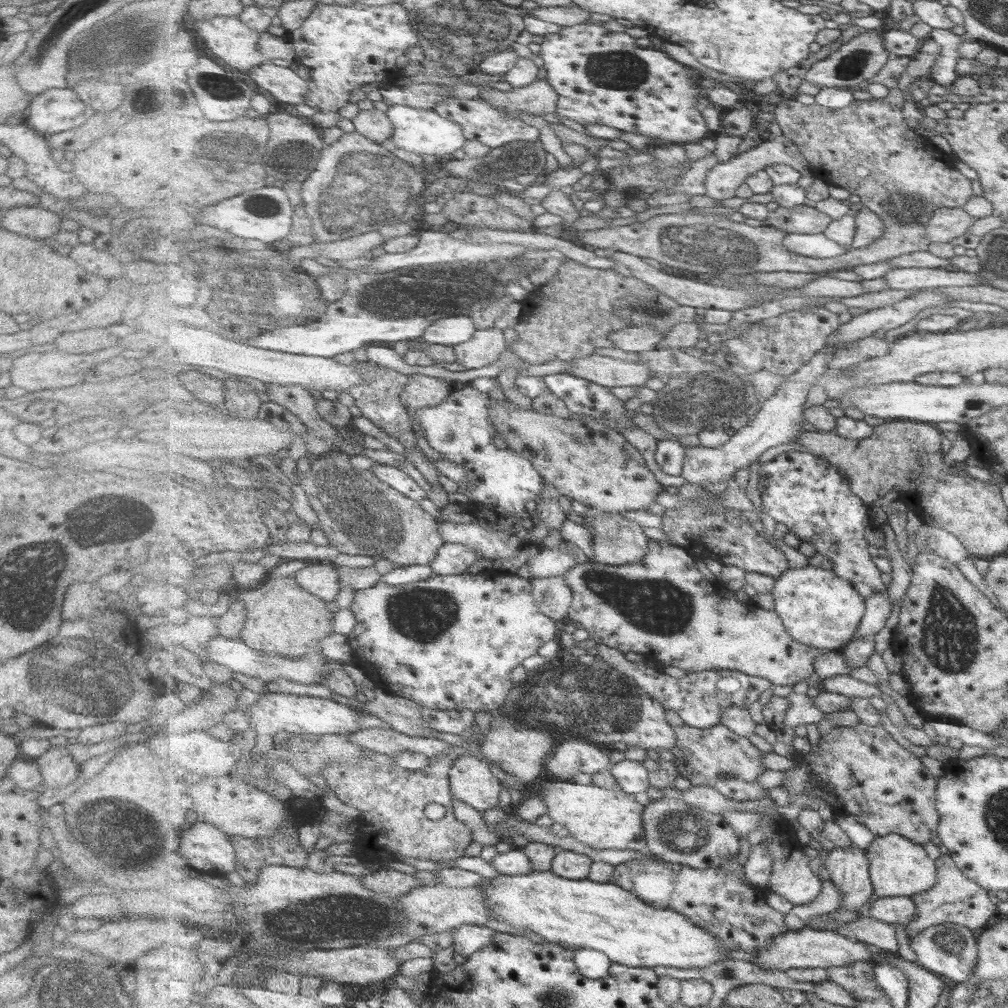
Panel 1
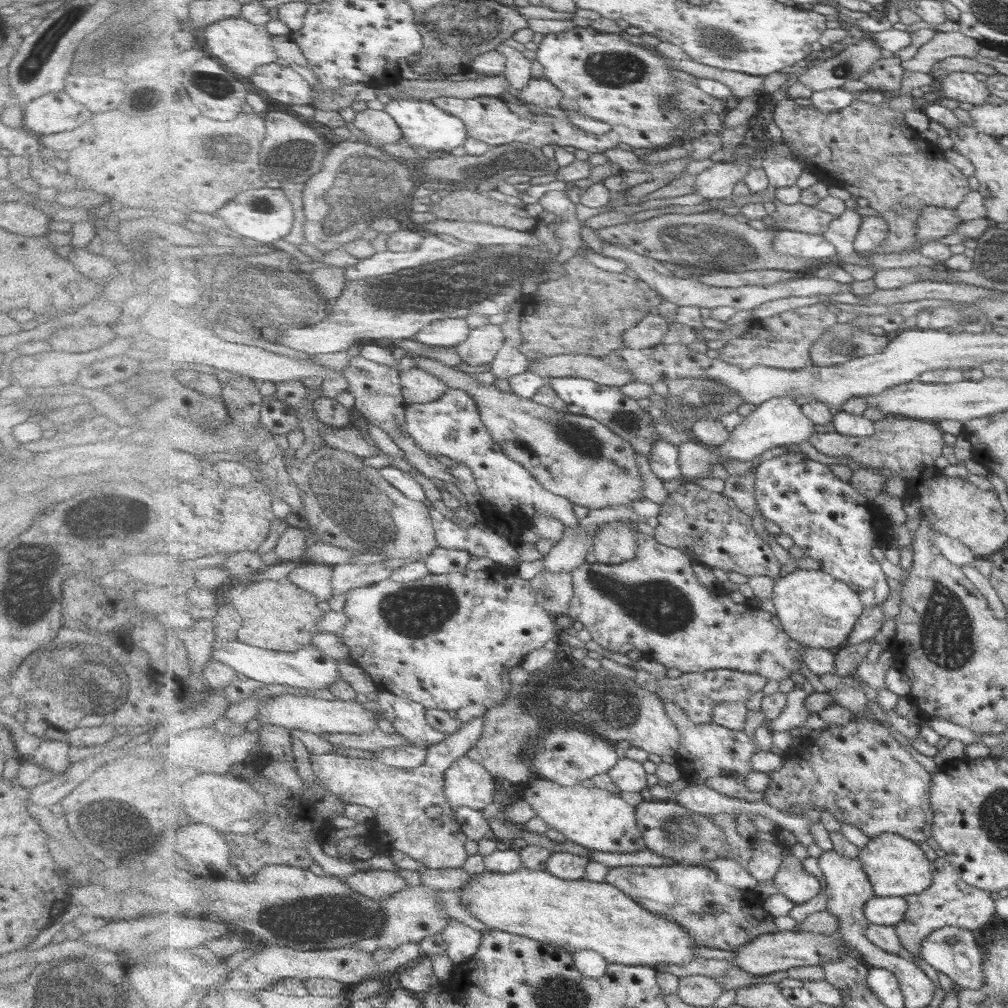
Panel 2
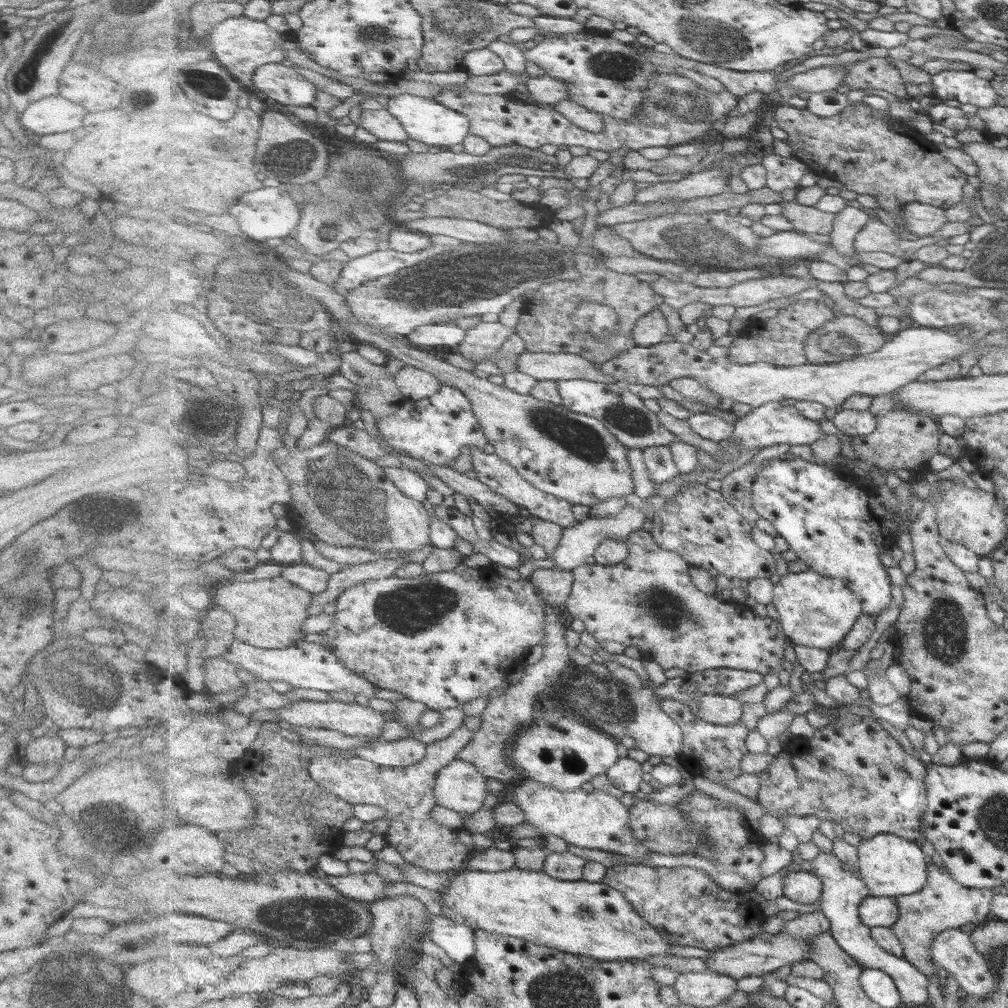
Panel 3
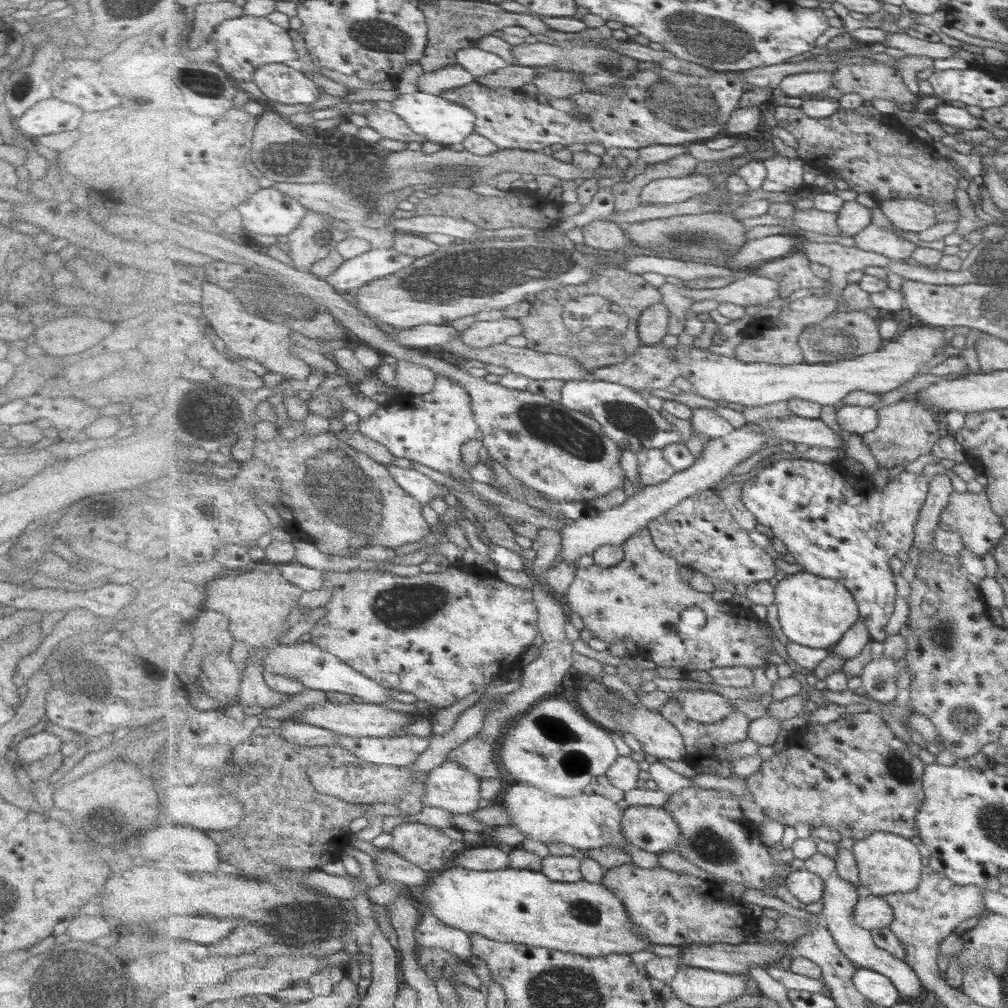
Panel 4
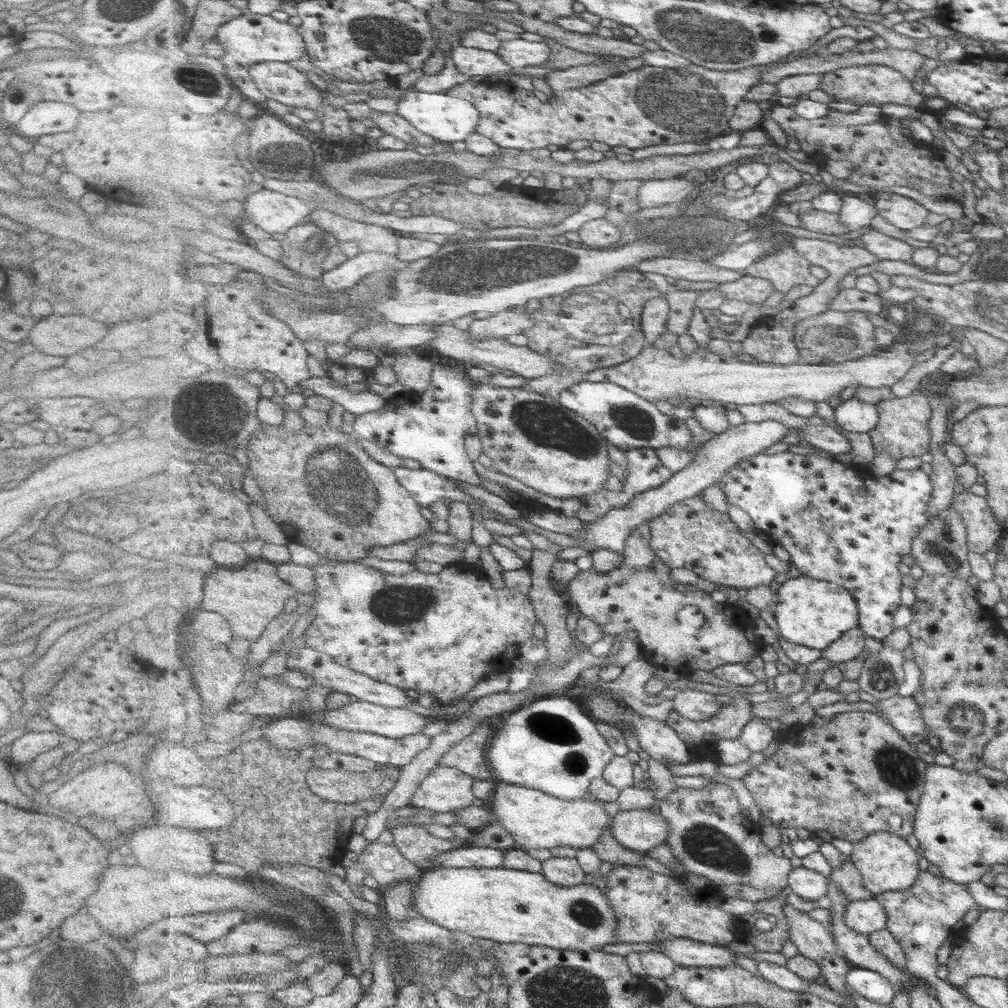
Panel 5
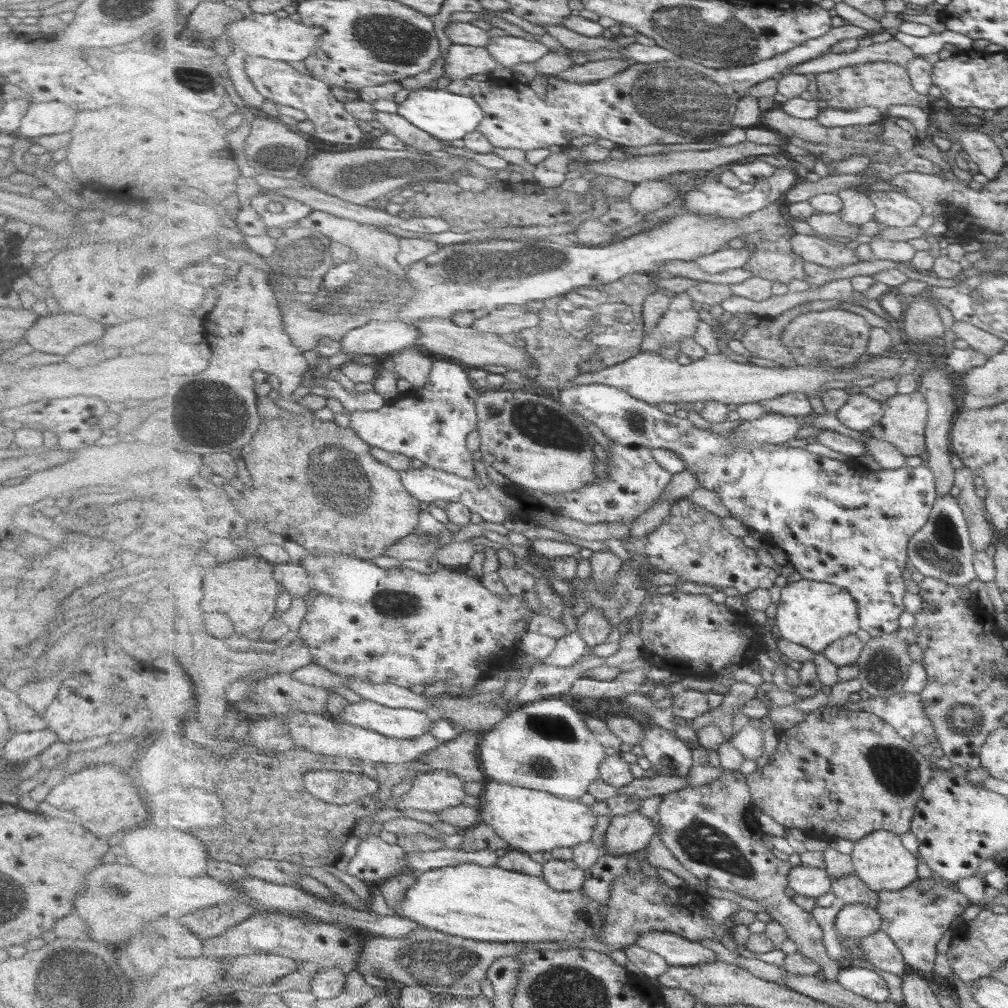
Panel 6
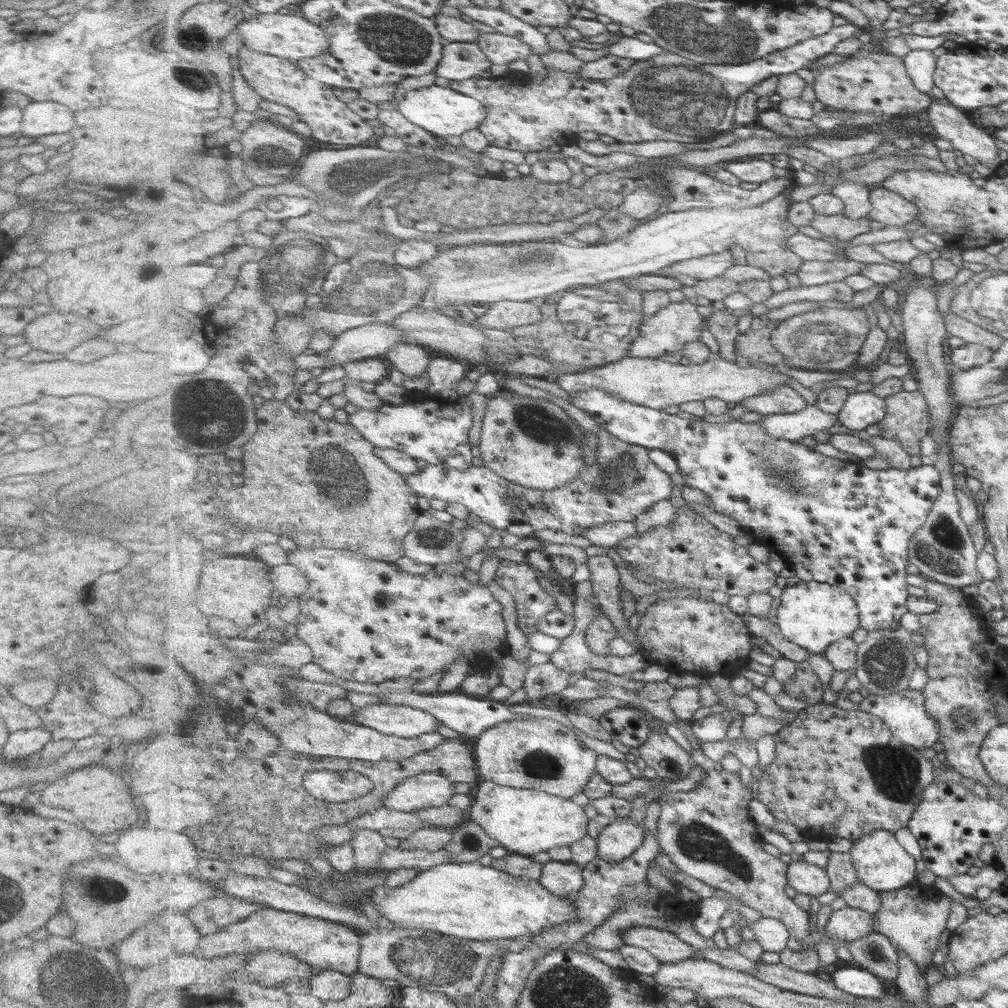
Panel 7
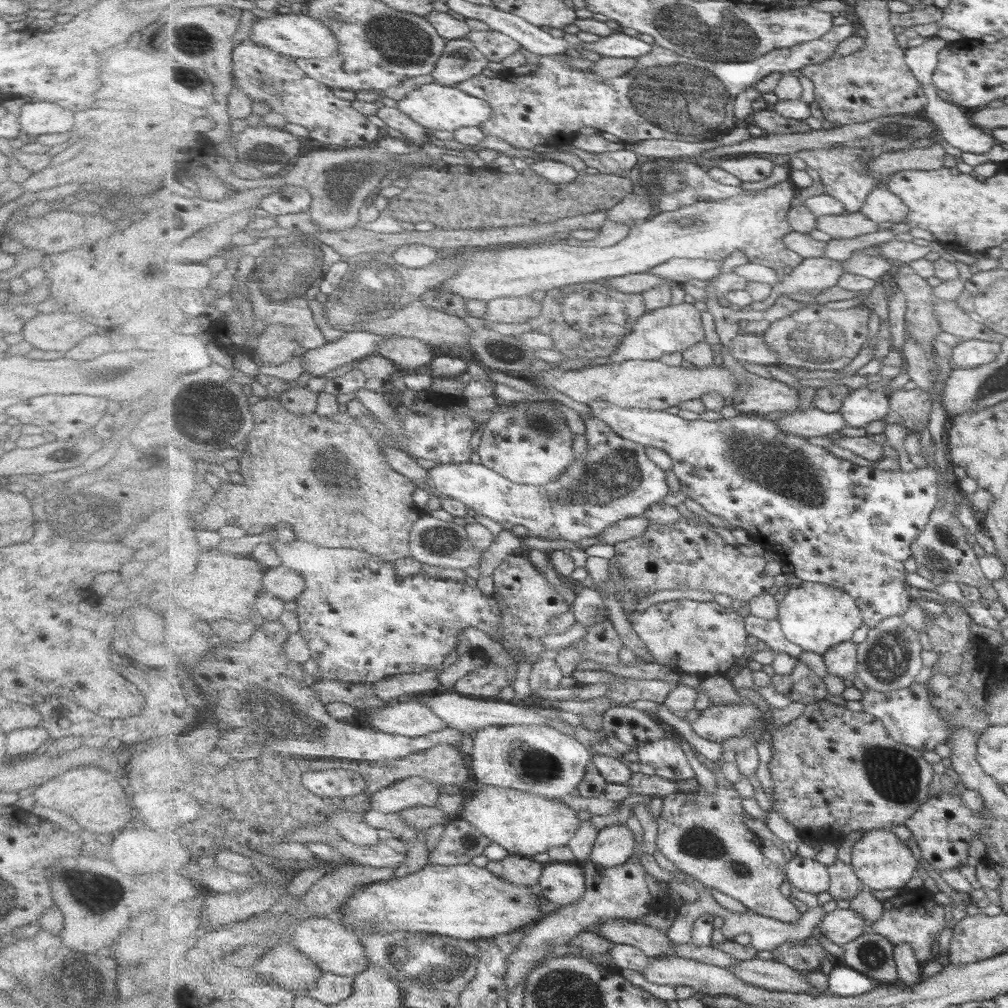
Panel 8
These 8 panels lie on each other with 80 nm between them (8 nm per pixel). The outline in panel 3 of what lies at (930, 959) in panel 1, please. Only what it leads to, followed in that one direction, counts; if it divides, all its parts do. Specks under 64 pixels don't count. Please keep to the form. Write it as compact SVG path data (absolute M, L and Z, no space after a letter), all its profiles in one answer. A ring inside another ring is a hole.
M951 928L941 934L934 943L933 957L936 964L945 970L950 975L956 975L962 986L962 991L968 996L976 998L987 998L991 992L997 990L997 980L988 960L977 953L976 946L970 938L970 934L963 932L961 929Z

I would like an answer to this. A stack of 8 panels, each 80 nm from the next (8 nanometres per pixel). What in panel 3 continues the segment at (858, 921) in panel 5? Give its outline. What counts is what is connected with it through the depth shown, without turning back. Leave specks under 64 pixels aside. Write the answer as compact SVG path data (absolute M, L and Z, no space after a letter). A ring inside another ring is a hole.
M870 895L861 906L862 921L872 928L894 927L900 920L900 907L895 897Z

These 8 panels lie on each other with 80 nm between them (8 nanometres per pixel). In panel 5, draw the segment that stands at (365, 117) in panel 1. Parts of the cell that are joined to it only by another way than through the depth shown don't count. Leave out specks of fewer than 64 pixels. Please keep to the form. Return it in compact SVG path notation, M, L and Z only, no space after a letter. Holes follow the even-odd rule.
M374 111L372 119L378 124L378 128L386 134L397 136L406 143L413 143L415 146L422 147L436 146L440 142L437 138L422 132L407 118L404 118L400 112L385 113Z

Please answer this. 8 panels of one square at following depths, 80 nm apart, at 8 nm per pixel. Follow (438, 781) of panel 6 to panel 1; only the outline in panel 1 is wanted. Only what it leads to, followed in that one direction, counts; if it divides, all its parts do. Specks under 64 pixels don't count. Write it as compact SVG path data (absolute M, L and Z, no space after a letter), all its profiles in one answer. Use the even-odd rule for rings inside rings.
M475 755L458 757L451 770L453 794L484 812L500 806L504 781L494 776L490 764Z

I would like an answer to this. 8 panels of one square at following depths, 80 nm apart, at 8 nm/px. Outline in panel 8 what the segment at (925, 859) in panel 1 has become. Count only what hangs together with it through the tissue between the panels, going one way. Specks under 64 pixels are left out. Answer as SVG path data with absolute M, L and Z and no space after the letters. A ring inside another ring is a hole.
M890 829L871 830L860 835L856 839L854 850L854 868L866 886L874 890L906 890L906 884L917 875L916 870L920 868L920 859L914 856L912 848Z

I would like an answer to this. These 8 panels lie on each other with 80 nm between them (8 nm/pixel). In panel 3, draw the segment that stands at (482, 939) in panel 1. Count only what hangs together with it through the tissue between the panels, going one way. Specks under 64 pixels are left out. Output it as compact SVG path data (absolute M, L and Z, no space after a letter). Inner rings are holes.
M434 915L431 918L430 934L425 938L431 939L458 964L466 964L475 958L477 953L476 932L470 926L458 924L446 916Z

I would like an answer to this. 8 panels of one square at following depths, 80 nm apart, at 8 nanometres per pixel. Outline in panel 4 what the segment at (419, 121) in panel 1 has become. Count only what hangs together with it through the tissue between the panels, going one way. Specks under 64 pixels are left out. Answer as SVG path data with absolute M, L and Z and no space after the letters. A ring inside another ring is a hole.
M421 90L415 93L397 95L392 101L396 111L408 124L428 142L438 143L449 147L452 144L463 144L466 139L477 132L478 115L467 106Z

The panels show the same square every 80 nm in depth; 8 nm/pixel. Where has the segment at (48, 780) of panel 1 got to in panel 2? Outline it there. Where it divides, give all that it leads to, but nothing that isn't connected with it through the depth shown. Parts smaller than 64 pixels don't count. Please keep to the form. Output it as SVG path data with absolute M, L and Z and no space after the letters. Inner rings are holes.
M42 739L42 742L29 757L29 760L37 765L40 764L42 768L46 766L46 770L50 768L52 772L60 774L70 764L68 760L72 756L71 750L70 744L66 743L66 741Z

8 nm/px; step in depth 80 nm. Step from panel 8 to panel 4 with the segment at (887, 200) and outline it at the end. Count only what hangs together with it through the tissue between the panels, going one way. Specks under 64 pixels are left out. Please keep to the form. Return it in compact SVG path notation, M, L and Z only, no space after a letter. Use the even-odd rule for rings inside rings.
M902 199L881 203L886 217L904 232L926 232L938 226L938 214L935 206L916 199Z

